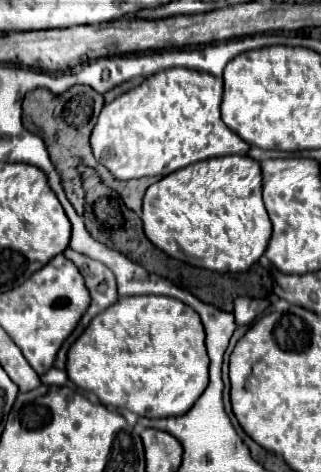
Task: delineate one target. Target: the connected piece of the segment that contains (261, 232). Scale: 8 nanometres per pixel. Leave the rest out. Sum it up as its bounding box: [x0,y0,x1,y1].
[143,155,271,273]

